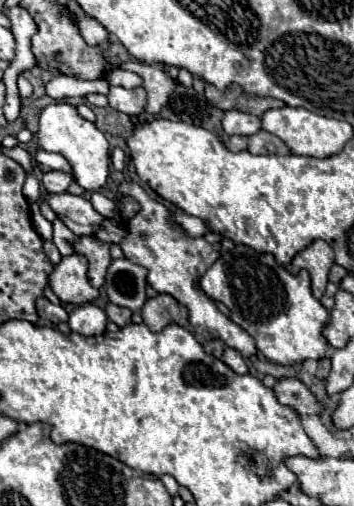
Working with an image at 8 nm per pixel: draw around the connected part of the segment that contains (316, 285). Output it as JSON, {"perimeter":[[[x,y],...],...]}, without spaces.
{"perimeter":[[[313,241],[309,247],[305,247],[289,265],[289,271],[297,275],[301,269],[307,269],[311,275],[311,289],[317,299],[325,293],[329,269],[333,265],[333,249],[325,241]]]}

